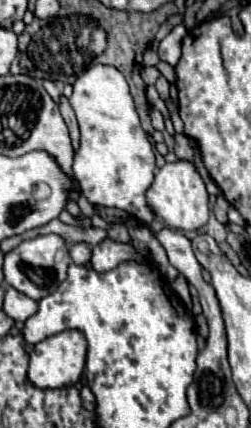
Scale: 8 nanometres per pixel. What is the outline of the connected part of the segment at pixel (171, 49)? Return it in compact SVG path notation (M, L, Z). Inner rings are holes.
M181 23L181 25L177 25L161 43L159 43L159 57L163 59L163 61L167 61L171 67L175 67L177 65L177 61L179 61L179 57L181 57L181 41L183 41L183 37L185 37L185 33L187 33L187 29L185 29L185 25Z

